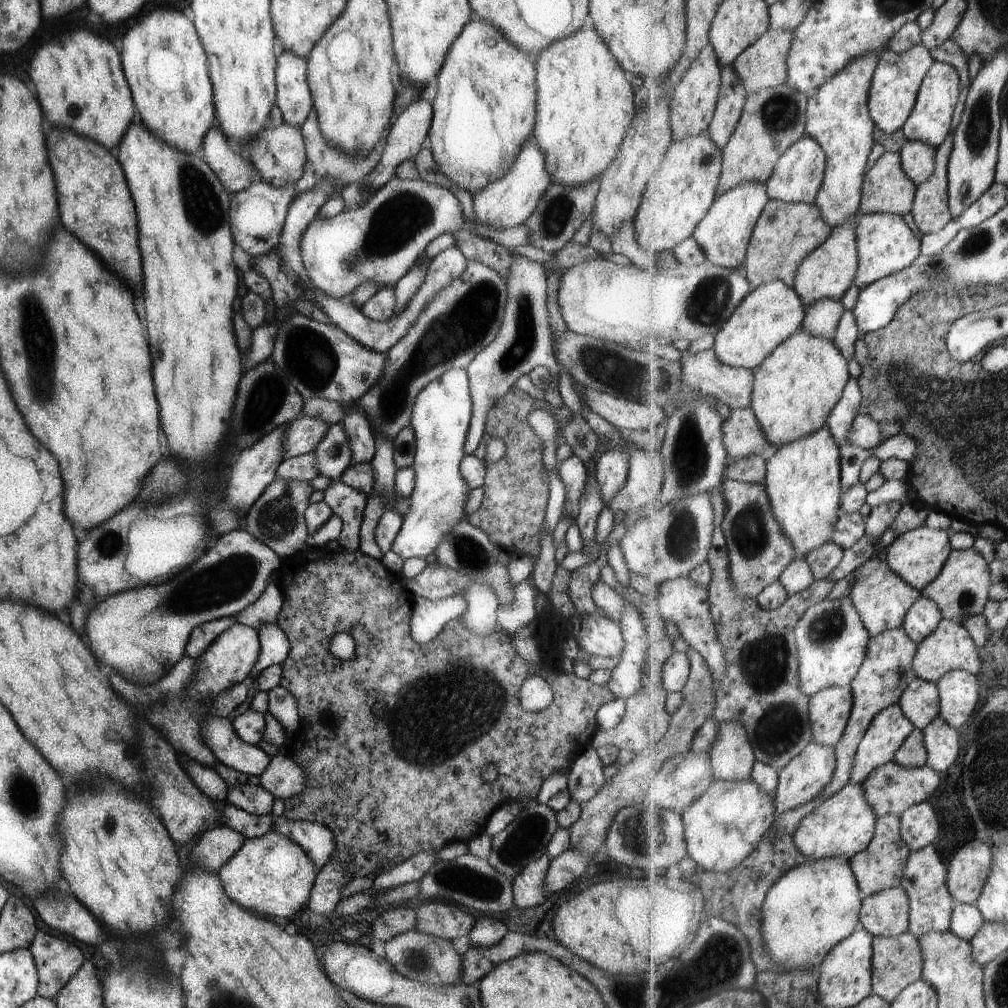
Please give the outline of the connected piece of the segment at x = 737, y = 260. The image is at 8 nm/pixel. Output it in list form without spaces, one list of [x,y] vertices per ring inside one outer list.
[[[757,182],[742,184],[724,195],[716,196],[709,214],[697,225],[693,233],[711,264],[730,271],[737,271],[745,266],[753,231],[770,200],[766,184]]]

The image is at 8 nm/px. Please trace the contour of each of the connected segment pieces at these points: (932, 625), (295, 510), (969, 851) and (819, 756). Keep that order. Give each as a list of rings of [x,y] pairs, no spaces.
[[[921,596],[909,608],[902,627],[918,645],[932,635],[943,620],[939,605],[929,597]]]
[[[276,476],[248,506],[244,514],[243,530],[268,546],[281,559],[305,551],[309,546],[305,543],[308,532],[304,510],[310,503],[308,500],[311,490],[315,489],[308,481],[283,479]]]
[[[979,840],[971,841],[963,846],[949,862],[949,892],[957,903],[969,903],[975,905],[980,899],[983,887],[989,878],[994,854],[990,845]]]
[[[813,742],[809,743],[800,755],[793,757],[791,762],[780,771],[779,784],[774,798],[778,816],[819,799],[836,774],[838,757],[835,747],[824,747]]]

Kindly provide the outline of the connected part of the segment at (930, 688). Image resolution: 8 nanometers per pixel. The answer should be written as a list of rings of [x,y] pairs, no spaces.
[[[917,677],[906,688],[898,704],[919,730],[924,730],[940,714],[940,694],[937,683]]]

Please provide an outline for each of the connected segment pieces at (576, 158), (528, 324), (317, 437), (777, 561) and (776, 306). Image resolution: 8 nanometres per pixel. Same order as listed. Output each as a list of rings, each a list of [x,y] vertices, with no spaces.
[[[593,30],[575,32],[565,40],[555,40],[538,54],[536,101],[537,116],[532,136],[545,156],[545,170],[553,184],[579,187],[605,170],[605,164],[617,154],[623,134],[631,124],[636,110],[634,88],[625,80],[625,74]]]
[[[509,250],[512,258],[510,272],[505,277],[506,303],[502,323],[495,338],[480,350],[467,365],[466,375],[469,377],[469,394],[472,402],[470,423],[463,443],[463,454],[472,454],[483,434],[487,411],[500,396],[514,386],[514,382],[523,374],[528,374],[535,366],[545,366],[552,376],[561,371],[552,348],[552,331],[547,323],[545,307],[545,290],[547,275],[539,263],[518,257]]]
[[[299,417],[286,424],[284,458],[311,452],[325,436],[329,425],[315,417]]]
[[[727,478],[722,484],[726,502],[725,518],[718,523],[727,539],[730,577],[740,599],[756,599],[765,587],[780,580],[785,569],[797,558],[791,541],[775,520],[765,484],[746,483]]]
[[[782,280],[754,289],[741,302],[727,324],[714,336],[717,358],[727,366],[755,370],[786,340],[802,329],[806,315],[801,297]]]

